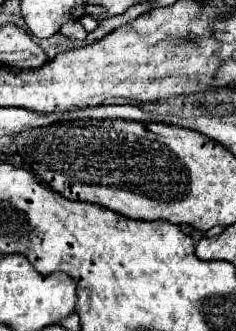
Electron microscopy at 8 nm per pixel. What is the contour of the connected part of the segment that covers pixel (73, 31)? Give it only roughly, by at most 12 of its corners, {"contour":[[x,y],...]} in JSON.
{"contour":[[78,20],[62,24],[60,32],[68,38],[86,38]]}

